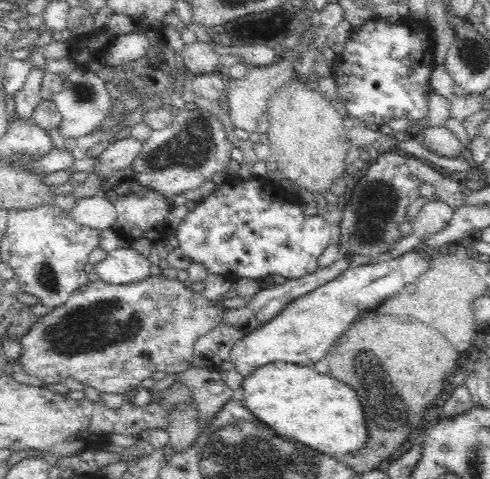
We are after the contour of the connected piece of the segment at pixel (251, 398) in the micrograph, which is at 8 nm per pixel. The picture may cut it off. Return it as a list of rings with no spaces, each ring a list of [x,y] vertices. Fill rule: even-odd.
[[[276,361],[257,368],[254,374],[245,378],[239,396],[244,406],[264,424],[267,424],[281,437],[290,437],[318,452],[341,457],[363,449],[369,438],[364,412],[358,402],[358,396],[344,382],[330,377],[329,374],[319,374],[312,367]]]

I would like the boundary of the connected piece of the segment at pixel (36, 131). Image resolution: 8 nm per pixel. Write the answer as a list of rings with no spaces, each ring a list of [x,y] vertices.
[[[19,118],[9,121],[8,128],[1,138],[1,145],[14,152],[27,152],[35,156],[45,155],[52,150],[48,130],[40,128],[34,119]]]

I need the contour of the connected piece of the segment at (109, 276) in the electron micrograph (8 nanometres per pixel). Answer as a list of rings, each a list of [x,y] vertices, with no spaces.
[[[118,248],[107,253],[107,258],[95,265],[99,280],[110,285],[124,285],[140,282],[151,275],[151,263],[147,256],[132,248]]]

